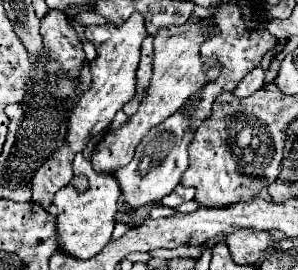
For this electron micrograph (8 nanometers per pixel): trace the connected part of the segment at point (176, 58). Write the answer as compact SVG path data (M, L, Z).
M188 21L178 27L162 27L154 35L152 79L146 89L146 97L140 101L138 111L134 115L130 115L124 125L104 133L102 141L96 145L92 159L90 159L94 171L114 175L122 165L128 165L132 161L134 151L140 145L142 137L152 127L156 127L160 121L164 121L166 117L176 113L188 101L188 97L192 97L206 81L210 81L218 75L218 67L204 71L204 65L200 63L200 45L206 39L206 35L210 35L210 33L212 33L212 27Z

